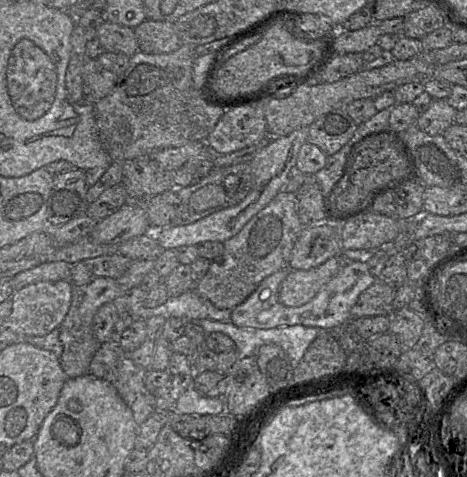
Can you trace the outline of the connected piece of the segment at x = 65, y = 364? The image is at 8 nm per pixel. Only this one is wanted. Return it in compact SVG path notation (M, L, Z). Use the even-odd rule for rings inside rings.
M108 277L97 278L86 285L73 286L69 311L59 326L59 339L63 346L63 352L59 361L68 378L76 378L88 374L91 360L101 345L94 335L94 317L104 304L119 302L127 290L114 279Z

